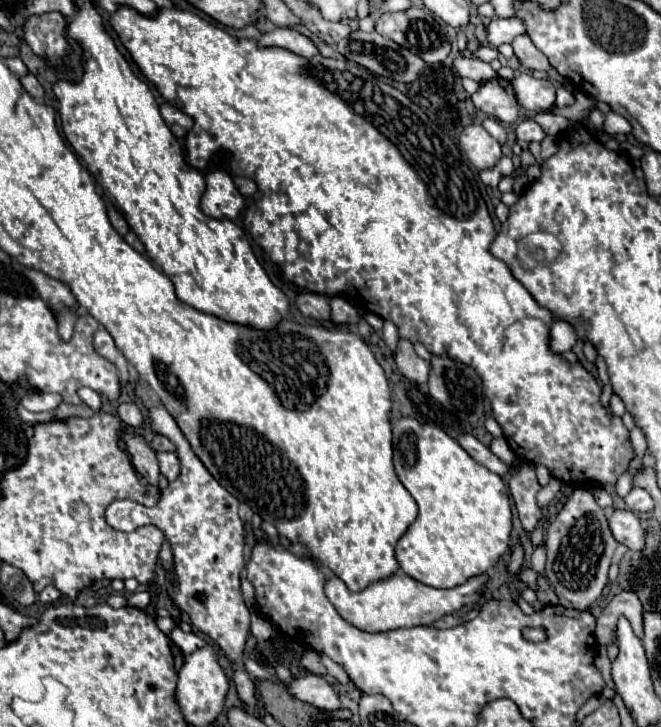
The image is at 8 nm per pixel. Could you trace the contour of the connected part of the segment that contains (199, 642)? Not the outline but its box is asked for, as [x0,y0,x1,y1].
[169,628,207,654]

